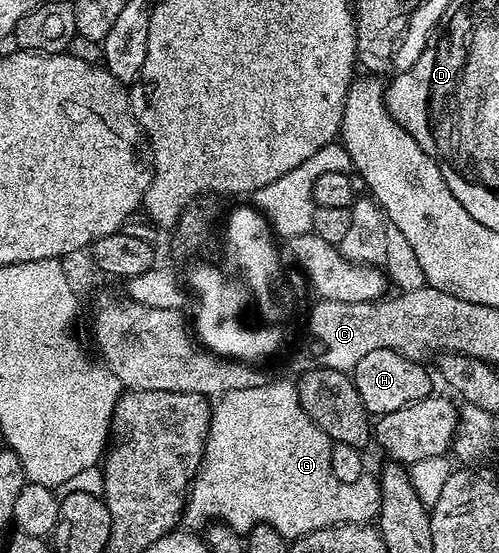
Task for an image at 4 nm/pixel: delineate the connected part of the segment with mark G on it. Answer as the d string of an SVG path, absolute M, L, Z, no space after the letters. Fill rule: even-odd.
M273 378L266 385L234 389L219 396L212 409L208 437L204 440L204 460L188 488L183 522L189 528L202 529L215 521L237 533L246 533L265 523L286 537L299 537L340 523L371 524L380 513L380 484L368 473L358 481L338 481L330 469L332 445L326 433L306 417L306 409L302 409L298 401L295 382Z

